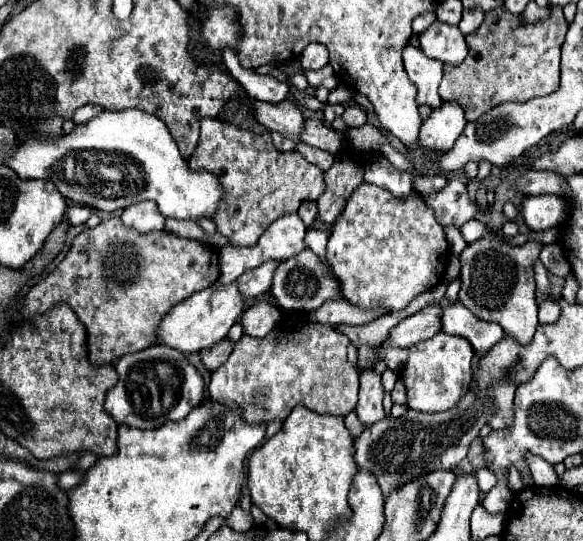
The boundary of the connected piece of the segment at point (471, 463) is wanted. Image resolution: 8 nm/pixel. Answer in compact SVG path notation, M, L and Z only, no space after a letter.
M475 438L471 448L469 448L469 454L467 458L453 470L455 474L463 474L463 472L475 472L479 468L486 466L485 450L483 450L483 440L481 438Z

